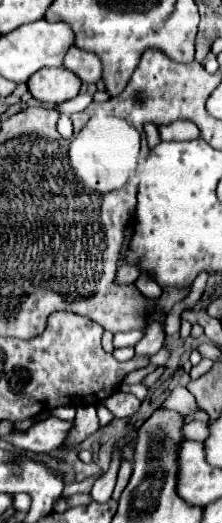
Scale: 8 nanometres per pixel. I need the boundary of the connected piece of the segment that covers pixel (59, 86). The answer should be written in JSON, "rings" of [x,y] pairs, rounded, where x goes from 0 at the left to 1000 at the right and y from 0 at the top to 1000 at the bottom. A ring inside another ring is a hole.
{"rings":[[[198,130],[126,149],[126,172],[189,203],[270,203],[333,187],[360,161],[360,149],[297,130]]]}

